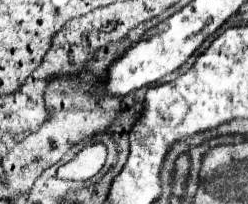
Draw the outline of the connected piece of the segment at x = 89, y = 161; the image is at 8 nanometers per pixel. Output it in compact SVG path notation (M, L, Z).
M89 141L71 161L59 167L57 173L61 173L61 179L69 181L87 181L99 173L99 169L105 165L107 147L103 141Z

